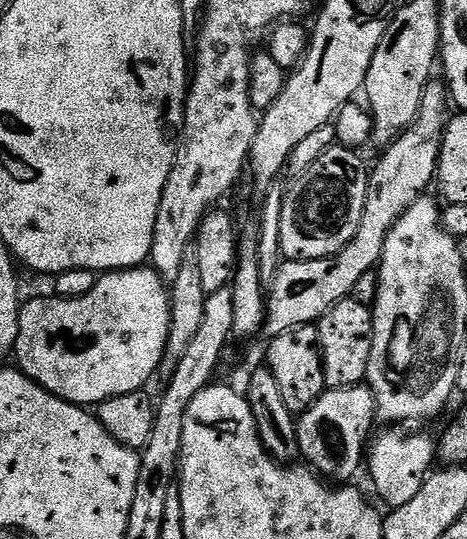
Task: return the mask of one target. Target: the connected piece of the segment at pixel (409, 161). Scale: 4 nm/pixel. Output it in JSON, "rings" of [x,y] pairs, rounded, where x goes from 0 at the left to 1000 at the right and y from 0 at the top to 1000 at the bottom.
{"rings":[[[923,154],[910,163],[906,191],[893,217],[872,237],[827,271],[807,308],[797,308],[786,347],[786,377],[777,384],[777,414],[769,429],[734,466],[715,477],[681,484],[604,482],[589,518],[572,536],[565,616],[578,627],[608,618],[625,618],[632,607],[677,603],[717,562],[752,551],[760,525],[777,510],[801,505],[816,490],[820,462],[829,440],[854,414],[865,395],[887,380],[904,362],[916,360],[919,341],[929,341],[936,327],[936,304],[944,293],[944,256],[966,223],[966,182],[951,156]]]}

